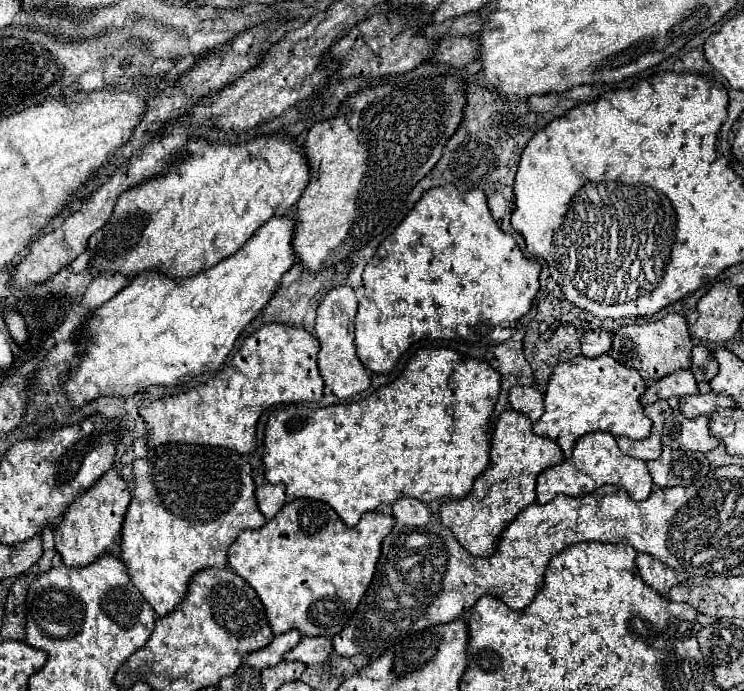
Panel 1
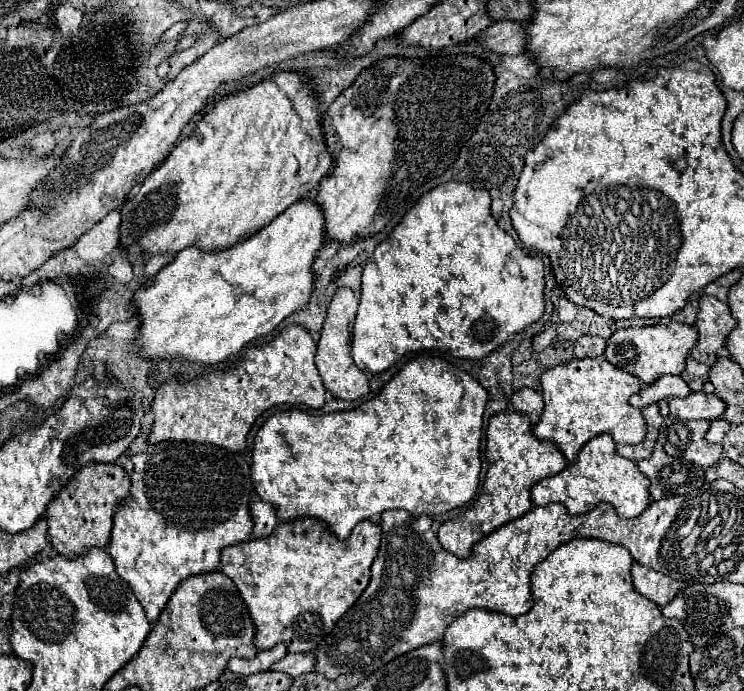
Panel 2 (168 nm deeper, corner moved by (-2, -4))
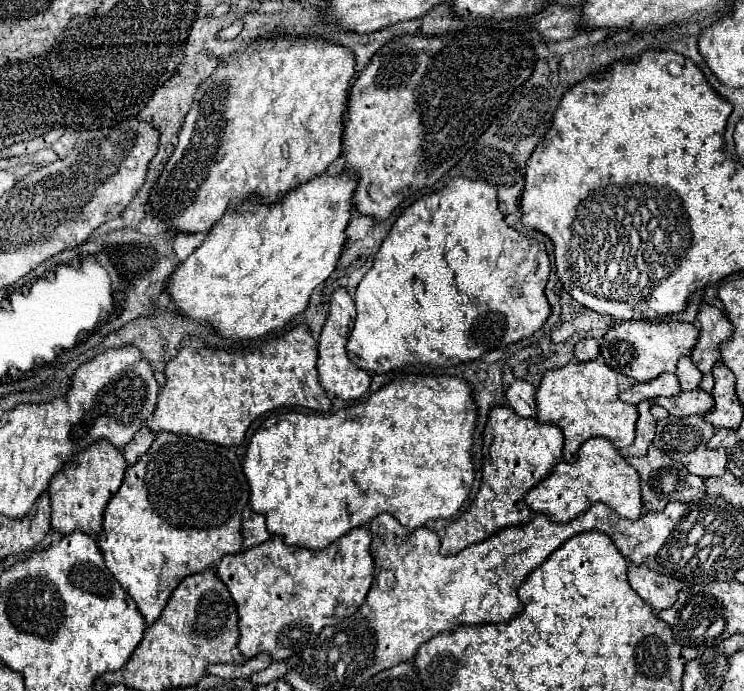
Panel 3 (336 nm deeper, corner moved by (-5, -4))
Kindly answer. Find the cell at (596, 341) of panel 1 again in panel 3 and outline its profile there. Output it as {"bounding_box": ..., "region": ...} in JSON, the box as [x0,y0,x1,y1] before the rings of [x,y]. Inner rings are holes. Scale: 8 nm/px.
{"bounding_box":[574,338,600,362],"region":[[[586,338],[586,340],[580,340],[574,348],[574,354],[580,362],[586,362],[586,360],[594,360],[598,354],[600,354],[600,344],[594,340],[594,338]]]}

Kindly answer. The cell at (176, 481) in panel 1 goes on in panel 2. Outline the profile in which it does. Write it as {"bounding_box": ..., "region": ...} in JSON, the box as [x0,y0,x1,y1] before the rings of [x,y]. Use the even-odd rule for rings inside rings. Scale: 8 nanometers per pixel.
{"bounding_box":[107,442,253,624],"region":[[[159,442],[151,444],[147,452],[131,456],[131,460],[135,464],[135,470],[131,472],[131,490],[113,514],[107,552],[113,558],[115,572],[131,586],[147,620],[153,624],[181,580],[217,570],[223,548],[251,538],[251,514],[247,514],[247,506],[253,482],[249,476],[249,464],[243,456],[211,444]]]}

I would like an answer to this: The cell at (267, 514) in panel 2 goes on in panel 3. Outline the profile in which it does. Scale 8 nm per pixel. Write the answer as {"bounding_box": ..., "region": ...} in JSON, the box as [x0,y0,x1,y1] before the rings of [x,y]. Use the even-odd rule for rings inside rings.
{"bounding_box":[242,506,270,548],"region":[[[250,506],[242,512],[242,536],[244,536],[244,548],[252,548],[270,538],[270,532],[266,530],[266,518],[254,512]]]}

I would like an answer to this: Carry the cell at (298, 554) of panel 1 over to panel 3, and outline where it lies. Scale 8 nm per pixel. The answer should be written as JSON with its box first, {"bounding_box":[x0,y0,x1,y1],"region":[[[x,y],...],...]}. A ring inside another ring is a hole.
{"bounding_box":[216,528,374,660],"region":[[[366,528],[350,530],[324,550],[288,546],[276,534],[240,554],[224,556],[216,566],[216,574],[238,604],[240,652],[246,658],[270,652],[274,660],[286,660],[312,646],[324,626],[354,614],[364,602],[374,576],[370,542],[372,532]]]}

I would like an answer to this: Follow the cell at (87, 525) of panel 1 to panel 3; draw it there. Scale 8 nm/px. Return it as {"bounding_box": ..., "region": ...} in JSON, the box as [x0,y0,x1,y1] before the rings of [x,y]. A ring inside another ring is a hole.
{"bounding_box":[48,442,126,536],"region":[[[96,442],[90,446],[90,450],[78,454],[74,462],[68,462],[58,474],[54,474],[48,486],[52,502],[52,530],[62,536],[68,536],[76,530],[90,536],[98,536],[102,532],[104,508],[118,492],[126,468],[126,458],[110,442]]]}

